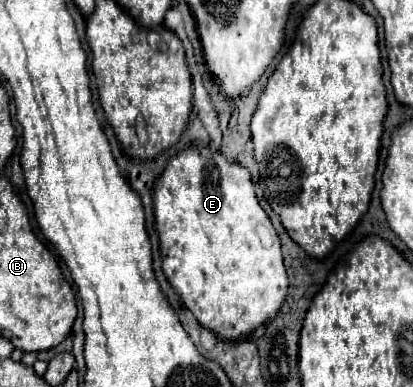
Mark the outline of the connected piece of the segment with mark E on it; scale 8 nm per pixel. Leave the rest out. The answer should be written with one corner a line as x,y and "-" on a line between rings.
190,146
176,154
154,188
156,230
160,236
162,272
182,304
196,320
220,340
248,338
256,328
278,316
288,292
288,274
282,264
280,238
258,204
250,172
238,162
228,162
218,152

